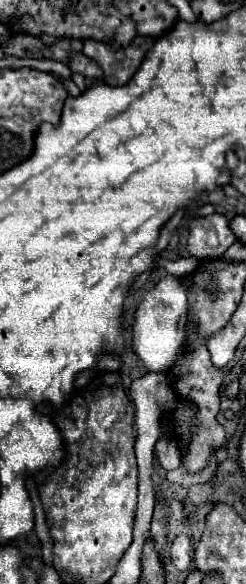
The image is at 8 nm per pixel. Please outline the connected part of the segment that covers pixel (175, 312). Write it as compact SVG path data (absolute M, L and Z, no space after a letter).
M182 276L162 278L140 302L132 326L132 348L142 364L151 372L166 372L178 350L184 346L184 326L188 318L188 286Z

